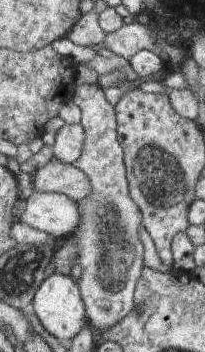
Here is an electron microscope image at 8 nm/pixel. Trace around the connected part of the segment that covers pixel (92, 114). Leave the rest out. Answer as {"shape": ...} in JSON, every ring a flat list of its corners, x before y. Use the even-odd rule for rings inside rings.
{"shape":[[98,83,76,86,72,101,82,109,81,124,87,135,86,147,76,166,88,175,93,187,91,197,79,202,82,225,77,229,76,235,82,243,82,276,78,283,86,302,88,323,93,329,101,329,101,333,105,333,103,329,115,327,119,321,129,315,136,295,136,285,139,285,139,277,143,277,143,270,147,269,147,265,143,264,145,247,143,247,141,237,139,237,139,227,143,224,143,214,130,194,125,152,118,137,116,106,111,105,105,99,105,91]]}

